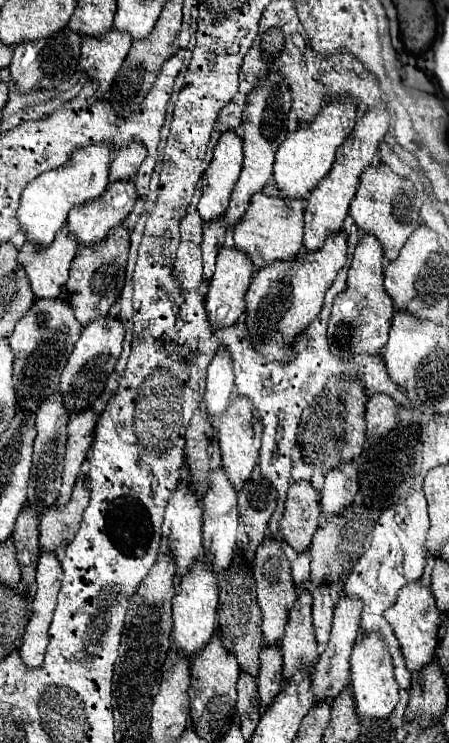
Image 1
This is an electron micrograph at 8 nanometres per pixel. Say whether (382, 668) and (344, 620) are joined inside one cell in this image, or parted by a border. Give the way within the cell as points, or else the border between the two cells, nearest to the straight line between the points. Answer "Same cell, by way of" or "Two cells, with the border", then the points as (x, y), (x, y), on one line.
Two cells, with the border (350, 689), (350, 659), (353, 653), (353, 648), (356, 646), (357, 638), (361, 634)

